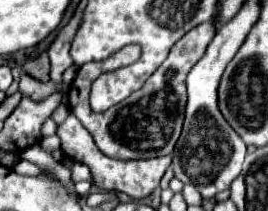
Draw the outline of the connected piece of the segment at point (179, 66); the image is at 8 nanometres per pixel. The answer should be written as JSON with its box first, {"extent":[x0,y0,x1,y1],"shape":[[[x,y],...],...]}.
{"extent":[69,22,215,160],"shape":[[[203,22],[189,30],[169,52],[165,62],[151,74],[147,84],[133,92],[129,100],[119,102],[117,106],[109,108],[103,114],[95,114],[89,108],[89,88],[97,76],[111,70],[115,66],[115,54],[101,62],[89,62],[83,64],[71,82],[69,88],[69,106],[73,112],[77,112],[83,126],[91,132],[97,148],[113,158],[121,160],[133,160],[133,158],[155,158],[161,154],[171,154],[175,148],[175,142],[181,134],[183,118],[185,118],[185,104],[187,104],[187,92],[185,92],[185,78],[189,70],[195,66],[195,62],[201,60],[205,54],[209,42],[215,36],[215,24]]]}

